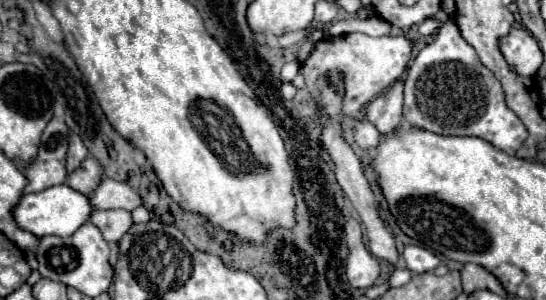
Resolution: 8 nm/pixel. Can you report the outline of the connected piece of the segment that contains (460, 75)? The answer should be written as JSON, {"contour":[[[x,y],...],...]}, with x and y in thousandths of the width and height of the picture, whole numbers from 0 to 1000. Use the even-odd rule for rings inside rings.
{"contour":[[[832,63],[813,70],[799,110],[799,130],[766,177],[766,190],[758,197],[755,223],[744,243],[740,283],[744,283],[740,290],[740,390],[755,423],[773,423],[806,450],[846,450],[846,457],[868,450],[901,477],[908,497],[930,517],[945,517],[949,490],[967,457],[967,437],[952,410],[949,383],[927,357],[916,270],[905,257],[897,230],[890,230],[879,210],[872,170],[846,130]]]}

